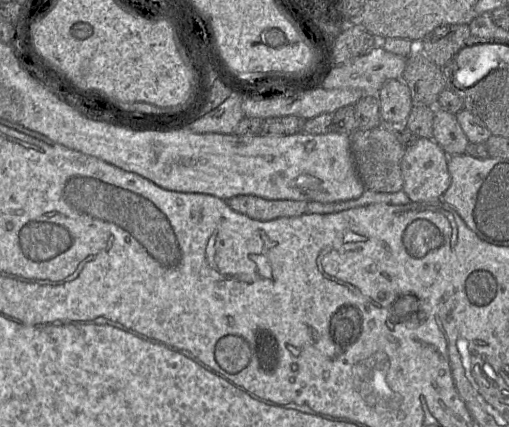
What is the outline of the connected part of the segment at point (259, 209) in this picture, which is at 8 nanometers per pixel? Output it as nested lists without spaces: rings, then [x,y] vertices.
[[[238,195],[225,201],[233,210],[259,221],[301,216],[308,206],[306,201],[269,200],[254,195]]]

